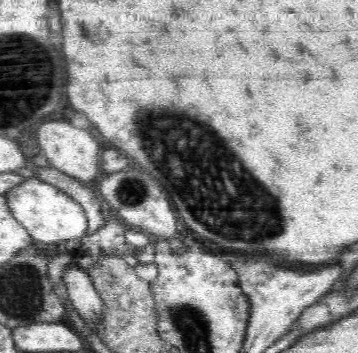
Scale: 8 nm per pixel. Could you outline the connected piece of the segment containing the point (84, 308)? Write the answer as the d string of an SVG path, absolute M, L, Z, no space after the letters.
M70 263L63 274L63 281L74 310L81 316L86 328L90 330L90 318L102 309L103 302L94 288L89 273Z

